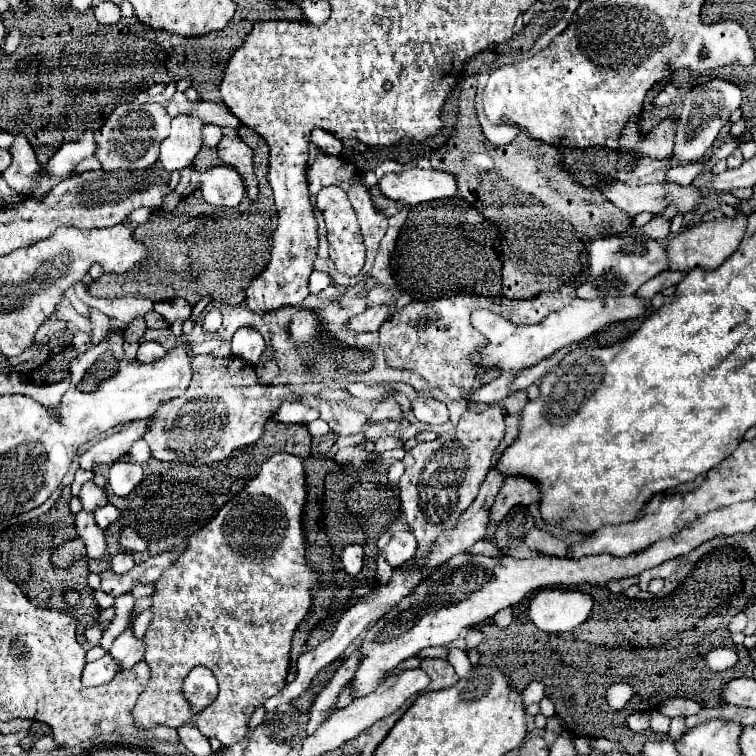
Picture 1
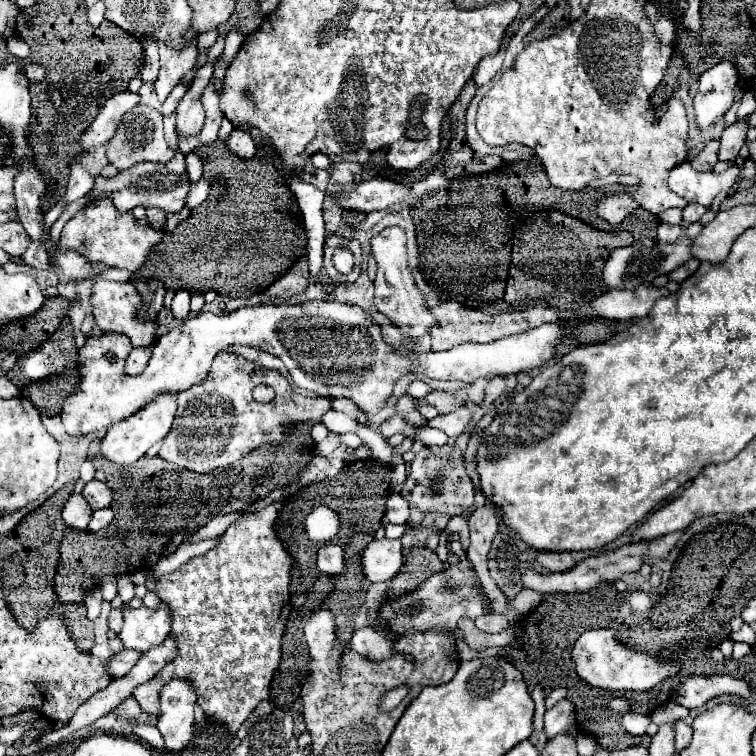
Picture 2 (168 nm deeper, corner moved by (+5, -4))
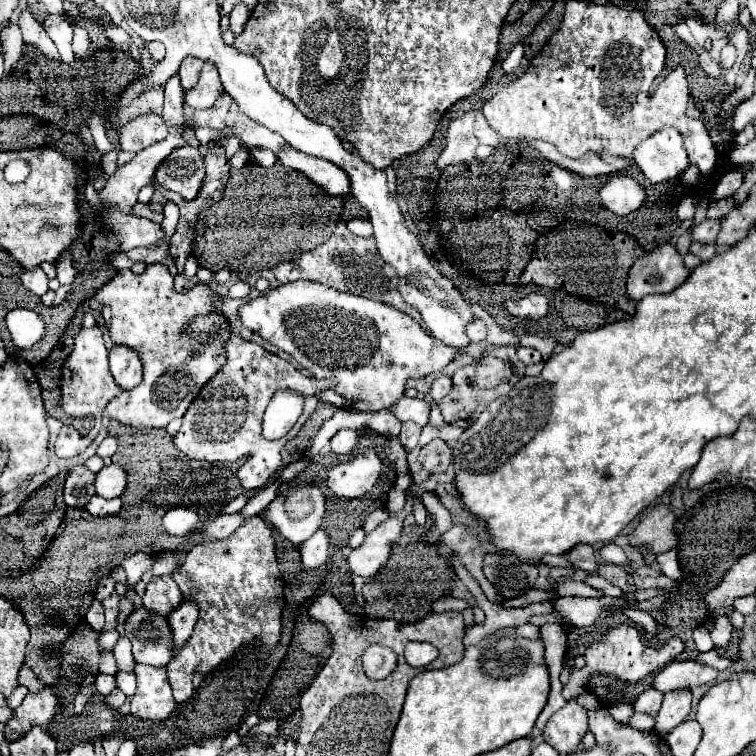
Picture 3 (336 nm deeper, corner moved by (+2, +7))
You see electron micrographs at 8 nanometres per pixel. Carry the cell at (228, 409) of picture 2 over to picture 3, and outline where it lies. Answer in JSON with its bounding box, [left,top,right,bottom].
[173,337,337,477]

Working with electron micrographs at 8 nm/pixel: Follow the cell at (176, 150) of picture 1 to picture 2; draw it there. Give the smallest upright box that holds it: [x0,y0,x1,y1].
[176,66,214,138]

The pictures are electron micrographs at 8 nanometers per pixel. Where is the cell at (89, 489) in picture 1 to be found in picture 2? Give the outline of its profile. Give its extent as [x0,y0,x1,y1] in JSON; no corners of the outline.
[82,480,112,510]

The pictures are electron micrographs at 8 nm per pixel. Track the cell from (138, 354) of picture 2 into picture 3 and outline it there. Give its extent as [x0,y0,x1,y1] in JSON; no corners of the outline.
[109,345,141,391]

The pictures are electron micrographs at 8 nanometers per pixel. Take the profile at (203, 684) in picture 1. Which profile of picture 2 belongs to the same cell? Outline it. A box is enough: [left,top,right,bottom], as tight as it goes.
[158,680,198,752]

